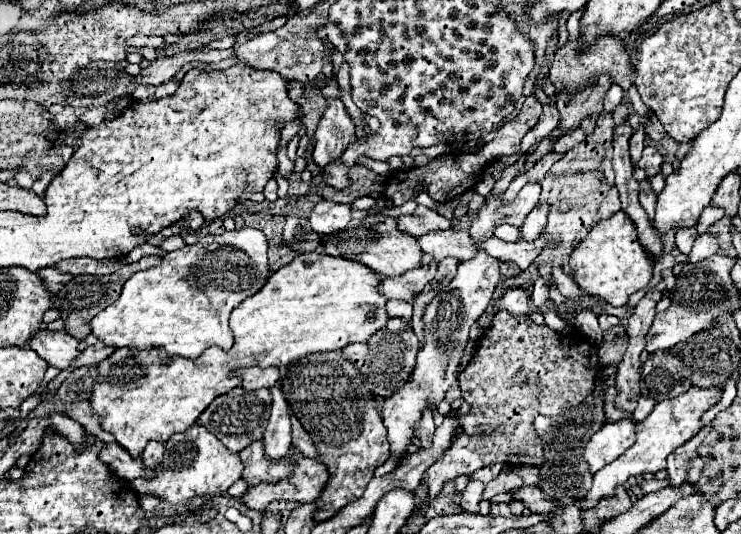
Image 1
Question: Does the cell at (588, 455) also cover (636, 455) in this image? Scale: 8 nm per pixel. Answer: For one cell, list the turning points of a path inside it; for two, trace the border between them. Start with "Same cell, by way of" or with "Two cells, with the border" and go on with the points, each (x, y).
Two cells, with the border (594, 473), (601, 470), (601, 468), (607, 467), (611, 462), (619, 458), (625, 450), (628, 450), (635, 444), (636, 422)

